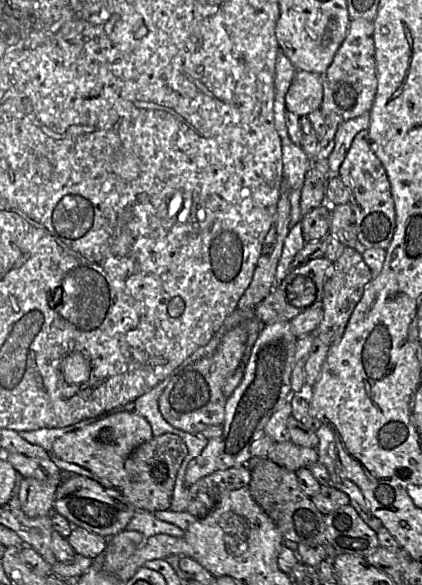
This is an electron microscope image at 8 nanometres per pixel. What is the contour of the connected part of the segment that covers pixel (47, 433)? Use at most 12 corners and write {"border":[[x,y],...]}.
{"border":[[130,402],[96,417],[64,428],[40,428],[18,433],[27,442],[50,454],[54,441],[67,432],[81,429],[119,412],[133,412]]}

